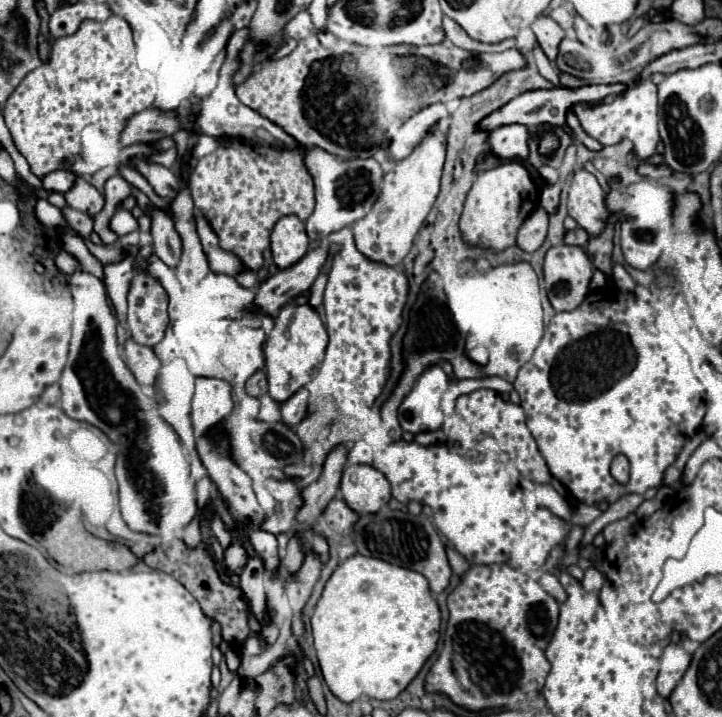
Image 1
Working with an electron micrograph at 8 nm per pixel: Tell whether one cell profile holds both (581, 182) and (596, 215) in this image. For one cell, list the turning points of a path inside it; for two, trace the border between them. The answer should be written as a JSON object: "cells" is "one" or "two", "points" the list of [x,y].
{"cells":"one","points":[[587,205]]}

